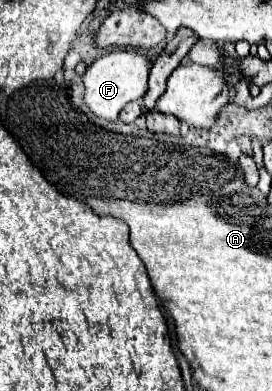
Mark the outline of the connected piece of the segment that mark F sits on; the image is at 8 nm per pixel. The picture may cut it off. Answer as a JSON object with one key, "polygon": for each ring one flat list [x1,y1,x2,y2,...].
{"polygon":[[114,49,110,53,98,57,84,73,86,105,90,107,90,111,96,117,102,117,106,121,116,121,126,103,138,101,146,93,150,67,152,67,152,59,146,53,140,53,136,49]]}

